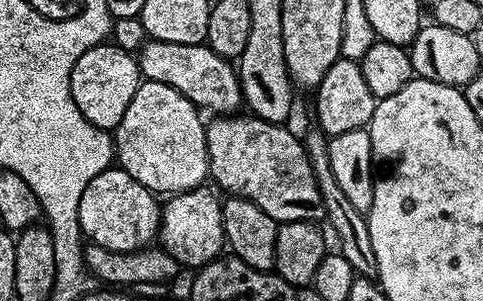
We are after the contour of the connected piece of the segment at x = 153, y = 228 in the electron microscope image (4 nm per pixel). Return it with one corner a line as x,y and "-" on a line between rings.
111,166
91,182
87,182
87,190
77,197
77,209
79,210
79,226
81,227
84,239
89,244
98,244
107,250
116,252
138,252
141,248
148,248
158,239
161,227
162,205
157,204
158,197
144,186
140,185
135,178
124,172
120,166

